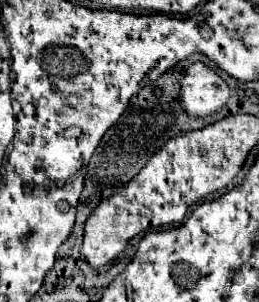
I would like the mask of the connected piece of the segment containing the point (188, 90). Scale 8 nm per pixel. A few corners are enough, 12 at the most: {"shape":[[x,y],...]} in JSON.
{"shape":[[204,62],[182,82],[182,106],[206,116],[226,104],[226,82]]}

